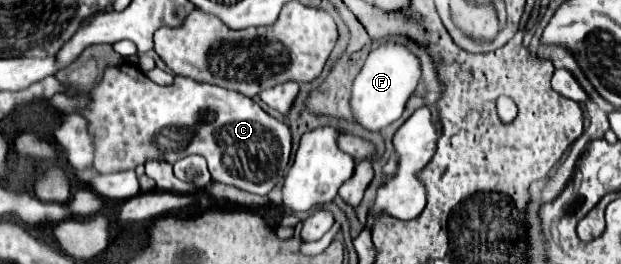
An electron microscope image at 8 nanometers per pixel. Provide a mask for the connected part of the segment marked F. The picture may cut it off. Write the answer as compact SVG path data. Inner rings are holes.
M386 41L378 45L368 55L362 71L354 81L350 101L354 117L370 131L384 129L402 115L404 103L414 93L418 81L420 81L420 59L414 55L414 51L410 51L408 45L396 41Z

